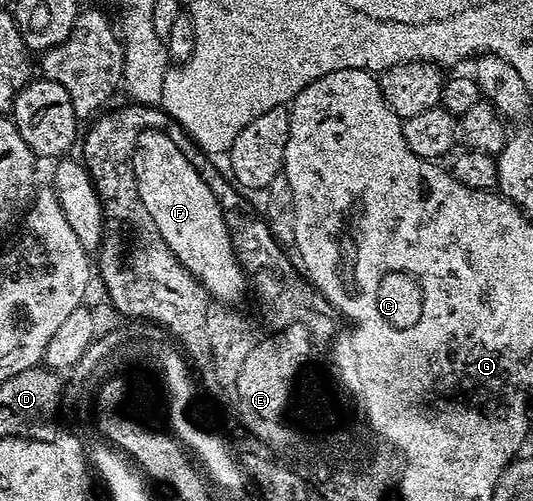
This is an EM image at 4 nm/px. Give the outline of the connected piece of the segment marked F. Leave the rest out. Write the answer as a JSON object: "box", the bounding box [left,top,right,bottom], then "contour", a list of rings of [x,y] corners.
{"box":[131,128,249,305],"contour":[[[150,128],[140,134],[131,161],[137,178],[137,194],[141,194],[149,218],[153,218],[161,238],[165,238],[165,246],[173,250],[181,266],[203,285],[212,301],[224,300],[224,305],[234,305],[234,300],[241,299],[249,287],[249,280],[235,255],[225,208],[215,197],[216,189],[207,184],[197,168],[177,150],[169,134],[161,130]]]}

